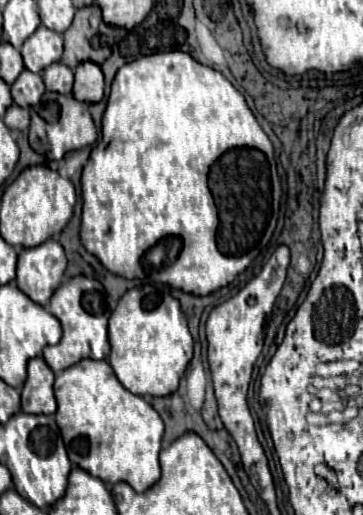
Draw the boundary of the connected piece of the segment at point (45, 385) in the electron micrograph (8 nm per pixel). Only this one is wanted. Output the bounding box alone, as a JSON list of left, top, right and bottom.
[22,356,54,414]

